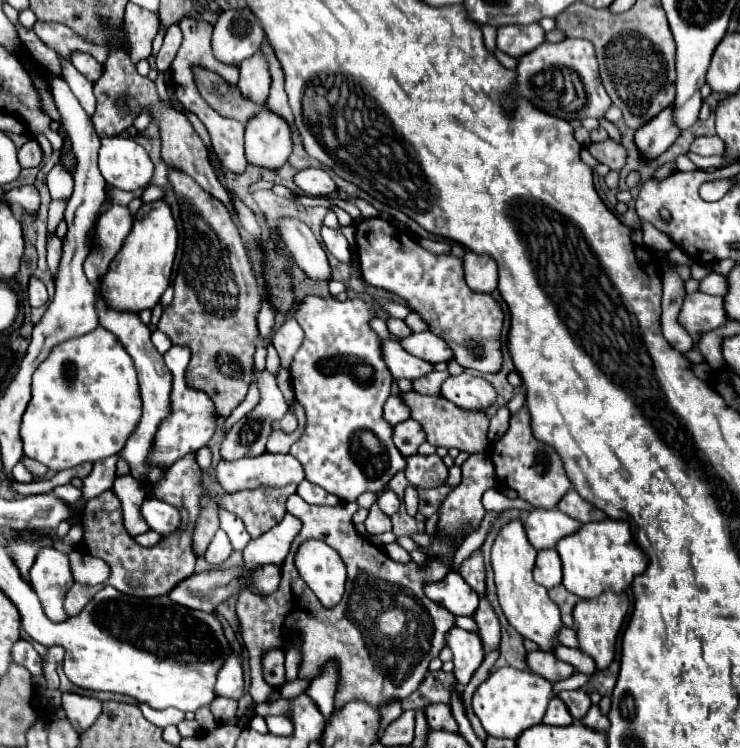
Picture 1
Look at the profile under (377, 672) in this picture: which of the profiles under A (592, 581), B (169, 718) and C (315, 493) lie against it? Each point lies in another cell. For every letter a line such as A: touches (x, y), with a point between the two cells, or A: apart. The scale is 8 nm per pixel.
A: apart
B: apart
C: touches (316, 504)

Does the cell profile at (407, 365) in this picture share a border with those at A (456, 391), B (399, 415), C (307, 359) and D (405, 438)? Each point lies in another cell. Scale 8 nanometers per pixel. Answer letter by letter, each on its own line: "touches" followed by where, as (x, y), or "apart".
A: apart
B: apart
C: touches (384, 360)
D: apart

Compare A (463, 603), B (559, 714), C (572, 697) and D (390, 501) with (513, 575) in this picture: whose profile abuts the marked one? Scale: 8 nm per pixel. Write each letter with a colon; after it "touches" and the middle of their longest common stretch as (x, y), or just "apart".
A: apart
B: apart
C: apart
D: apart

